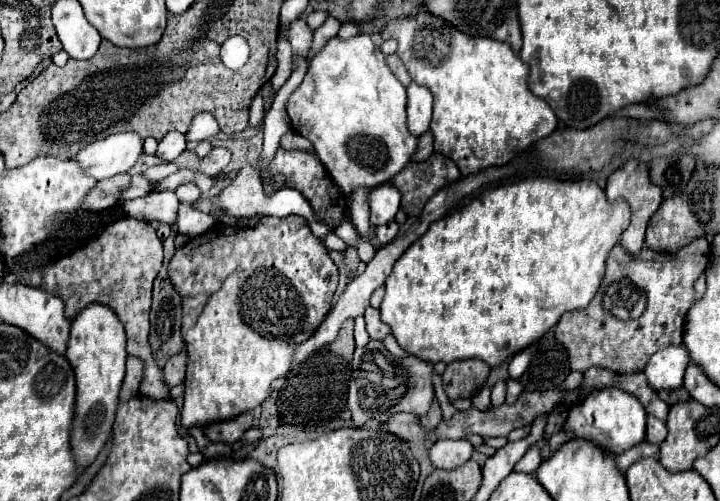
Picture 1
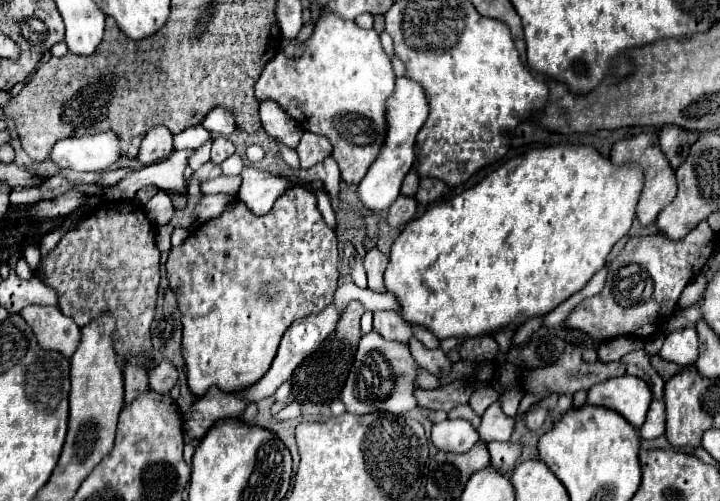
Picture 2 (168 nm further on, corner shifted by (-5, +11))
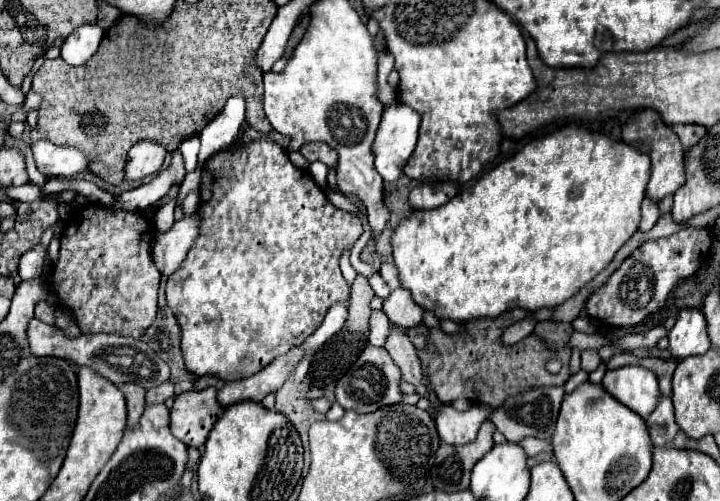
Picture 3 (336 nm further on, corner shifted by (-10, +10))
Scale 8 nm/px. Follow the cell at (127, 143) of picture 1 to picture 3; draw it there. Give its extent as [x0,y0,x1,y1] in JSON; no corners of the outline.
[31,140,87,178]

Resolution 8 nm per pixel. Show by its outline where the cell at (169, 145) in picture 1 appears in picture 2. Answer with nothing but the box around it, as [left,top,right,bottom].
[138,127,174,165]

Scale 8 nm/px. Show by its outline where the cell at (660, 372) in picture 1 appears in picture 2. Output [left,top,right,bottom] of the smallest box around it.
[660,329,698,367]

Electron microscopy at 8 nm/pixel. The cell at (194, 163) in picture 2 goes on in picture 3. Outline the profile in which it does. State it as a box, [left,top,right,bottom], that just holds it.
[177,169,201,202]

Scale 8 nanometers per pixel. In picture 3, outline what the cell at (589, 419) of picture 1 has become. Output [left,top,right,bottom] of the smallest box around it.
[603,366,661,418]

